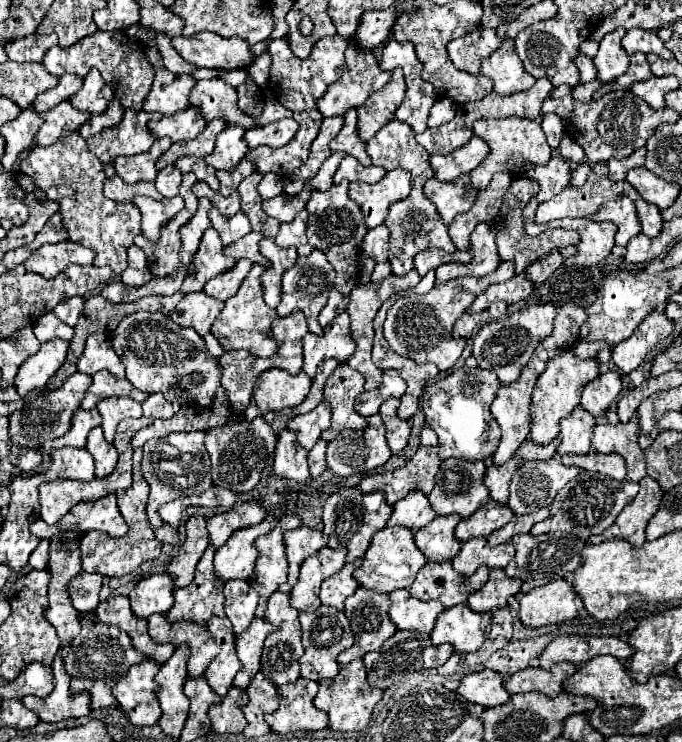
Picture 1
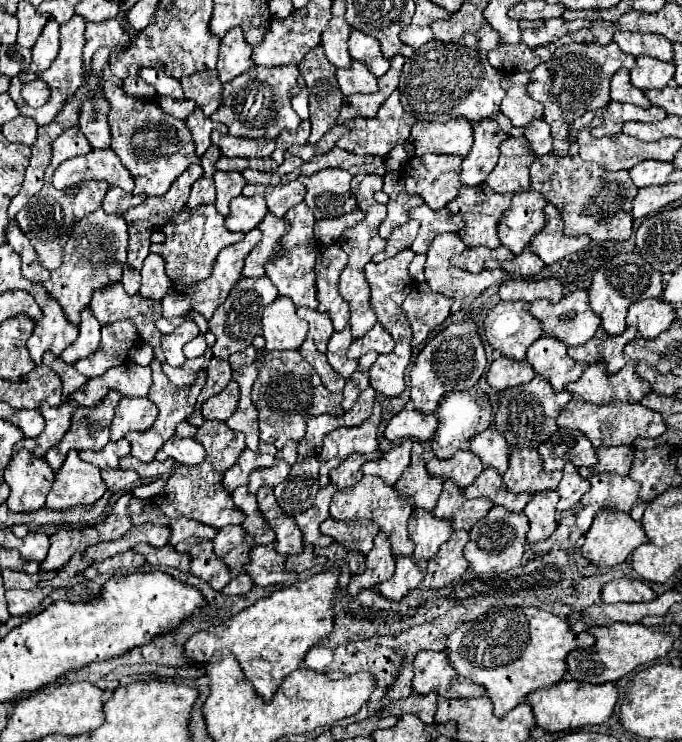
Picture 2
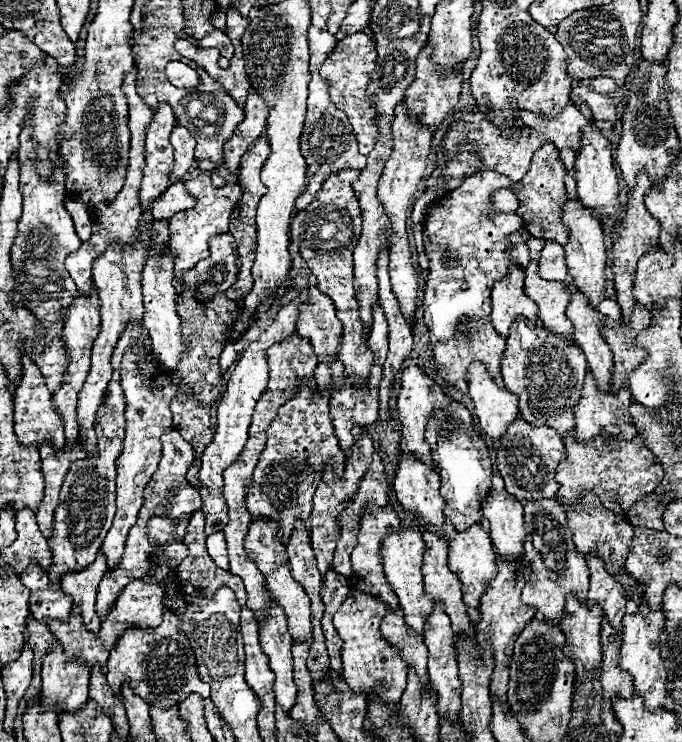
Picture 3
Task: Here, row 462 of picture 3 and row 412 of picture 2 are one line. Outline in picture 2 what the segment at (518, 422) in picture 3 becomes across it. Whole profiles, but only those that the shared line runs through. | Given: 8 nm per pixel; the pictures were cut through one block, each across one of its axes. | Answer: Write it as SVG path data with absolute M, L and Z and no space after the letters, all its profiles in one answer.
M534 376L526 384L504 390L504 398L494 416L494 426L504 434L506 442L512 448L538 448L540 442L548 440L558 430L556 418L570 400L572 400L572 394L568 394L566 390L554 392L552 386L548 386L546 378Z

